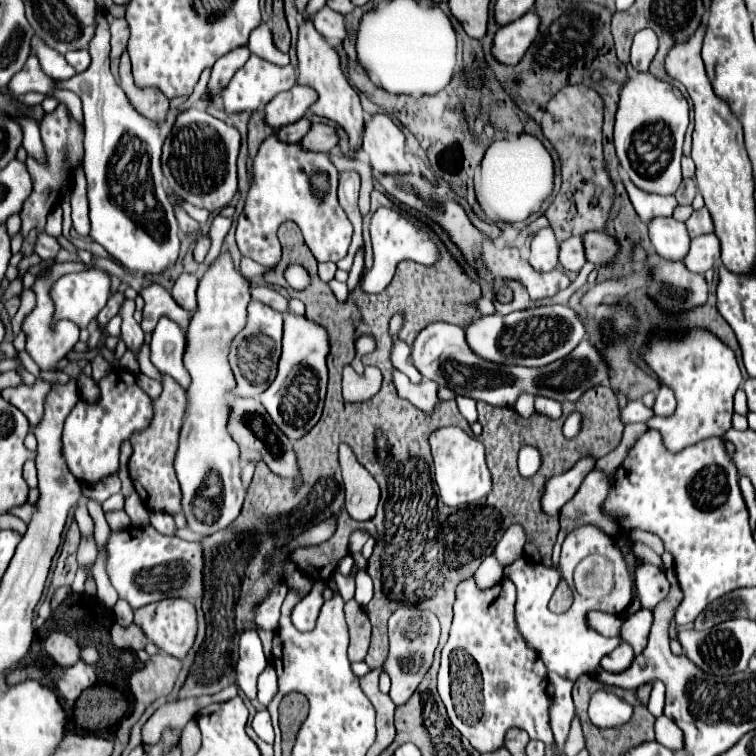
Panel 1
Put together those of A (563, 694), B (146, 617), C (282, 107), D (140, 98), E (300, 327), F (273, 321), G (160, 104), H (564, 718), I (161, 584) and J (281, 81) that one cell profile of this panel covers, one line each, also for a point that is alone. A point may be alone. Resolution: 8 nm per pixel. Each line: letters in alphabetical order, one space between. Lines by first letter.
A H
B
C
D G
E
F
I
J

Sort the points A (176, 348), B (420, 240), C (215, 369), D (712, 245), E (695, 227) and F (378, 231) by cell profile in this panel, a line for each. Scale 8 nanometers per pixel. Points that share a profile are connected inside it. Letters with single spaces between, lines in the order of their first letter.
A
B F
C
D
E

